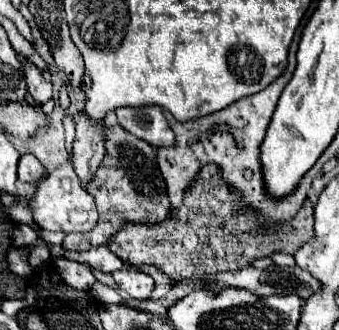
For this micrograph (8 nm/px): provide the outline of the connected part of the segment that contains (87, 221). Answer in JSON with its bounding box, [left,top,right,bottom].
[29,118,97,232]

